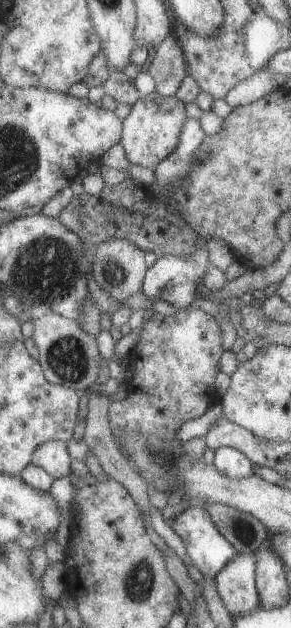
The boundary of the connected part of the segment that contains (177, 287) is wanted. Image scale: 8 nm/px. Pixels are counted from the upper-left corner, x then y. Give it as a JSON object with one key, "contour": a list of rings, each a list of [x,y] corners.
{"contour":[[[203,246],[201,250],[195,250],[190,259],[183,259],[174,255],[157,257],[154,263],[146,269],[140,292],[146,298],[164,300],[174,308],[188,308],[190,302],[195,298],[196,285],[202,283],[201,278],[209,263],[208,253],[206,247]]]}

